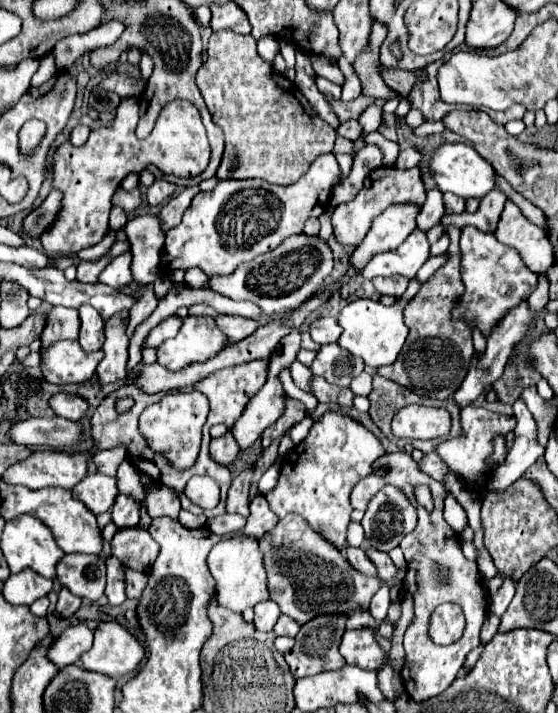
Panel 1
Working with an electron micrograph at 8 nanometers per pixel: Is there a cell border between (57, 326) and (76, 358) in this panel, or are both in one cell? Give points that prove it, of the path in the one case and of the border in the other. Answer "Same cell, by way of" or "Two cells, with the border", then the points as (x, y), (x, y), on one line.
Two cells, with the border (41, 351), (45, 351), (48, 347), (50, 347), (51, 344), (58, 343), (58, 341), (78, 340)

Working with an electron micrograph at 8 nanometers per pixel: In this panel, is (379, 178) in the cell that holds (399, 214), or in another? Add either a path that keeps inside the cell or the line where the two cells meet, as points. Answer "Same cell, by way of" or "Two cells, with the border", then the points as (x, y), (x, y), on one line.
Two cells, with the border (355, 247), (368, 234), (372, 221), (378, 215), (384, 213), (388, 207), (411, 203), (416, 204), (416, 207), (420, 209)

